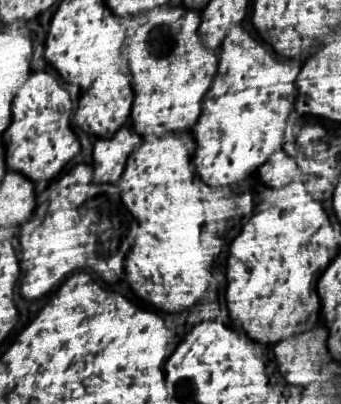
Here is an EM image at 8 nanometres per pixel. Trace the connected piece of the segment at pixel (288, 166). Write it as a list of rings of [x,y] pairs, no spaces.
[[[280,149],[270,157],[270,161],[266,165],[260,167],[260,173],[268,187],[284,189],[292,181],[294,169],[296,169],[296,163],[292,161],[292,157],[286,155],[284,149]]]

